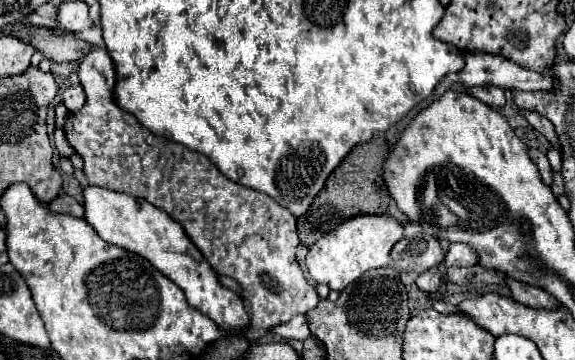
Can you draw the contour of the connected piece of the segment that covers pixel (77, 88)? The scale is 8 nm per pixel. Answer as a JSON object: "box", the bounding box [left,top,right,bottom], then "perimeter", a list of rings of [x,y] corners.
{"box":[62,84,86,112],"perimeter":[[[74,84],[74,86],[70,86],[70,88],[66,88],[66,90],[62,92],[62,104],[64,104],[70,112],[80,110],[80,108],[84,106],[84,100],[86,100],[86,96],[84,96],[84,90],[82,90],[80,84]]]}

